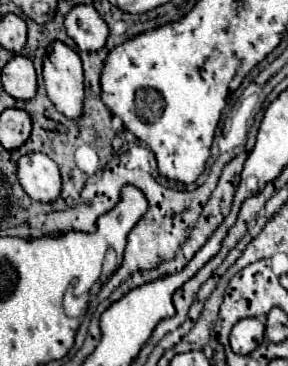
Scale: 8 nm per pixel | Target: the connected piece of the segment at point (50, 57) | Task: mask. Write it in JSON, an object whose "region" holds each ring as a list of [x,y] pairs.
{"region":[[[52,41],[48,55],[44,55],[42,67],[46,93],[56,109],[66,117],[80,117],[84,99],[84,75],[80,55],[66,43]]]}

